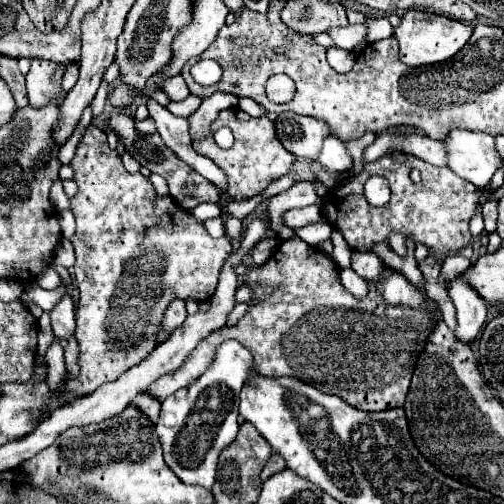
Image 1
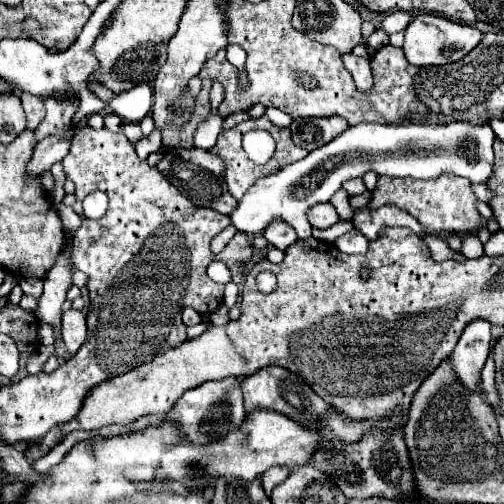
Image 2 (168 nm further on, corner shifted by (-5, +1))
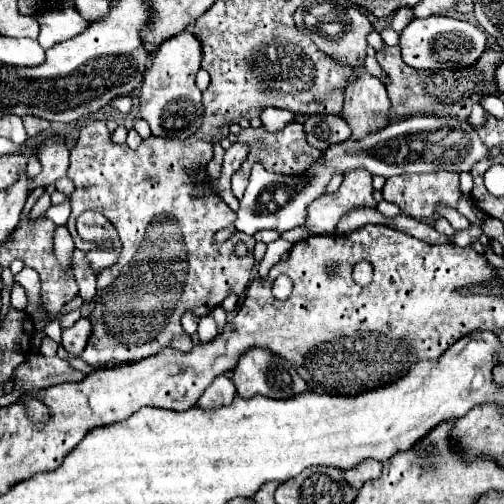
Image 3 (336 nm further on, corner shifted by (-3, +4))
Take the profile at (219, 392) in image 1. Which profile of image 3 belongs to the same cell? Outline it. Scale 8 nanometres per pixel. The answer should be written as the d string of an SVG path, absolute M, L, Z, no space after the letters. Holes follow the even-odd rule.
M218 376L214 378L214 382L206 388L206 392L202 394L202 398L198 400L198 406L200 408L220 408L220 406L228 406L232 402L236 394L236 388L232 384L232 380L228 376Z

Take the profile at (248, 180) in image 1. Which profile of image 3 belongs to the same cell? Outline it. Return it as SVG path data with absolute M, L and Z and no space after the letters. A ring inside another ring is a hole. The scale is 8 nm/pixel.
M292 122L288 124L284 130L280 132L266 132L263 126L259 127L257 130L260 130L260 139L259 146L252 146L252 152L248 156L248 160L240 166L240 170L232 176L232 192L234 196L240 200L244 196L244 190L248 186L248 178L250 178L250 170L254 166L254 162L264 162L264 168L268 172L274 172L274 174L292 174L292 176L300 176L304 174L314 162L318 162L322 158L322 152L316 150L314 146L310 146L306 142L306 132L302 128L302 124L298 122Z

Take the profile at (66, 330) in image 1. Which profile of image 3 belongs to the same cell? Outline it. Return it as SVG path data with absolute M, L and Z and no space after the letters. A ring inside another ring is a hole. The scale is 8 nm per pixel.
M80 318L74 326L62 330L62 348L74 356L80 356L82 350L88 344L88 338L92 334L92 322L88 318Z

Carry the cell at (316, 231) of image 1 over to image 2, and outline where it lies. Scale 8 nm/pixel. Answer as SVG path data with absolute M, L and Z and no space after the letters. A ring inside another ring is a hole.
M468 121L448 125L354 125L324 147L310 151L304 159L260 179L228 217L238 231L248 235L262 233L272 219L280 217L294 227L298 239L308 239L312 237L312 226L306 219L306 211L316 203L330 201L344 181L362 177L366 171L412 179L432 179L440 173L454 173L472 183L488 181L494 175L494 139L496 135L490 125L472 125Z

